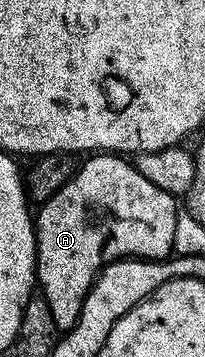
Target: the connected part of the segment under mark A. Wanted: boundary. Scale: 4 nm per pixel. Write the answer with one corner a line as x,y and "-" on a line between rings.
95,153
84,163
78,164
74,175
68,179
66,185
61,189
54,191
49,198
42,200
43,207
34,216
33,222
35,225
35,278
37,280
38,290
41,292
41,298
49,305
49,310
53,313
53,321
57,325
60,333
69,330
77,321
77,317
81,313
81,305
85,301
85,297
89,293
89,289
93,285
93,281
99,276
99,270
111,263
115,259
165,259
173,252
173,232
176,225
176,217
179,214
181,207
177,205
176,196
165,193
165,189
157,189
157,185
153,185
153,181
149,181
149,177
141,177
141,173
134,165
134,162
127,163
122,154
119,153

